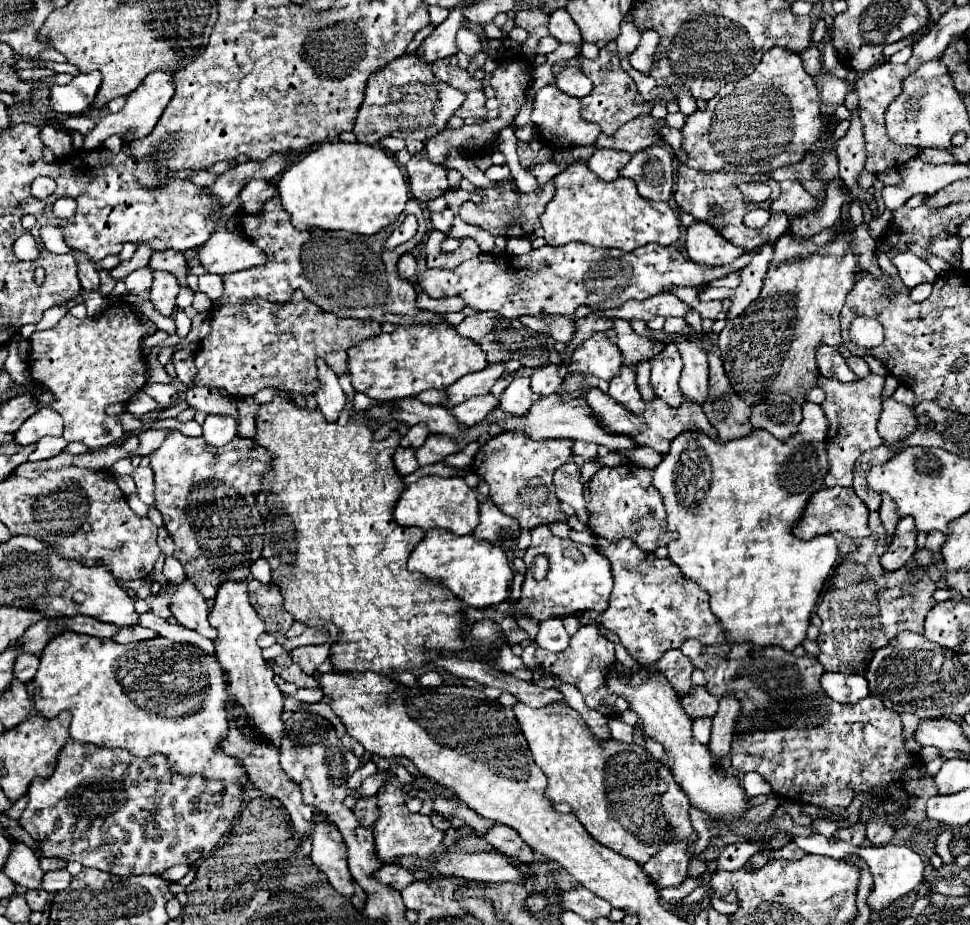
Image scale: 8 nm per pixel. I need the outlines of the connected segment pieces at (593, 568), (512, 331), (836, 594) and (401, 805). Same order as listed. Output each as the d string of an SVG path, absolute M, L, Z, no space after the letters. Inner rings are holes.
M536 527L532 531L532 543L524 553L524 563L528 565L528 573L526 573L526 581L522 585L522 599L518 603L514 603L514 607L518 607L526 617L532 617L534 621L542 621L548 617L562 617L562 615L574 615L578 611L606 611L608 609L608 601L610 601L610 591L612 591L612 575L610 575L610 563L598 555L598 551L590 545L578 545L578 549L582 551L582 559L580 561L572 561L566 559L562 555L564 547L574 545L572 539L560 539L554 537L550 533L548 527ZM536 555L544 555L548 557L550 569L548 575L542 581L536 581L530 567L536 559Z
M474 313L470 317L466 317L458 327L456 331L462 335L462 337L468 337L472 339L474 343L478 343L482 347L482 351L488 355L488 363L506 363L506 361L522 361L522 367L530 367L530 369L536 369L536 367L542 367L542 365L548 365L550 363L550 347L548 347L548 339L546 335L538 333L538 331L532 331L530 327L522 325L520 319L502 319L498 313Z
M884 443L882 447L876 447L874 451L866 451L862 459L858 459L854 467L854 485L852 489L856 495L868 505L870 509L870 535L864 539L856 539L856 551L850 553L850 561L840 561L836 565L832 581L828 581L822 601L818 605L818 615L822 619L820 637L818 637L818 661L826 667L826 671L840 671L840 673L864 673L870 665L870 659L880 647L886 647L898 633L902 631L924 631L924 617L926 613L936 605L934 591L936 583L930 579L930 575L924 573L924 579L918 577L914 581L914 591L902 595L902 583L910 575L910 569L914 567L914 561L908 561L900 571L888 573L880 564L880 557L887 551L886 531L882 527L882 521L878 517L880 509L880 493L872 491L866 481L866 473L872 465L886 463L892 459L894 451Z
M392 779L384 787L380 787L378 805L382 809L382 817L372 831L376 839L376 855L384 863L392 863L396 855L446 855L446 849L442 847L444 831L438 831L430 823L430 817L424 817L420 813L410 813L406 809L402 785L398 783L398 779Z

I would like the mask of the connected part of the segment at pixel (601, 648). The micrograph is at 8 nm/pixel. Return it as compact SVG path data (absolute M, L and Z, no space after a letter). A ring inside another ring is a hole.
M584 625L580 627L572 639L570 639L570 645L566 651L562 653L550 653L550 651L540 651L540 663L544 665L550 665L552 667L552 675L558 677L560 683L570 683L574 685L576 689L580 689L580 693L584 695L584 701L588 707L600 711L602 715L608 715L608 717L618 717L620 713L624 713L630 705L626 699L620 699L618 695L610 693L608 687L606 687L606 677L608 677L608 671L612 669L610 665L616 663L616 657L614 657L614 643L606 641L598 627L596 625Z

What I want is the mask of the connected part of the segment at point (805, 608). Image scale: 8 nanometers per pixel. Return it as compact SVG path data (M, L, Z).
M804 403L802 413L804 419L798 425L798 433L790 437L788 443L774 439L774 435L766 431L754 431L728 443L716 443L698 431L682 433L670 443L664 461L654 469L652 483L664 499L668 529L680 535L668 545L668 557L680 567L686 579L692 579L710 595L710 611L722 625L728 643L776 645L784 651L794 651L794 647L806 639L812 609L839 557L832 535L819 535L810 541L792 535L794 521L800 519L806 499L822 489L828 471L828 419L816 403Z

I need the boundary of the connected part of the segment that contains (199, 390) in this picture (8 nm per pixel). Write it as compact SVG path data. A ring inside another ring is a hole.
M196 385L196 387L188 389L186 401L190 403L190 407L194 407L198 411L204 411L204 413L226 413L226 415L234 417L236 421L240 419L238 409L236 409L236 399L234 397L222 397L214 387Z

